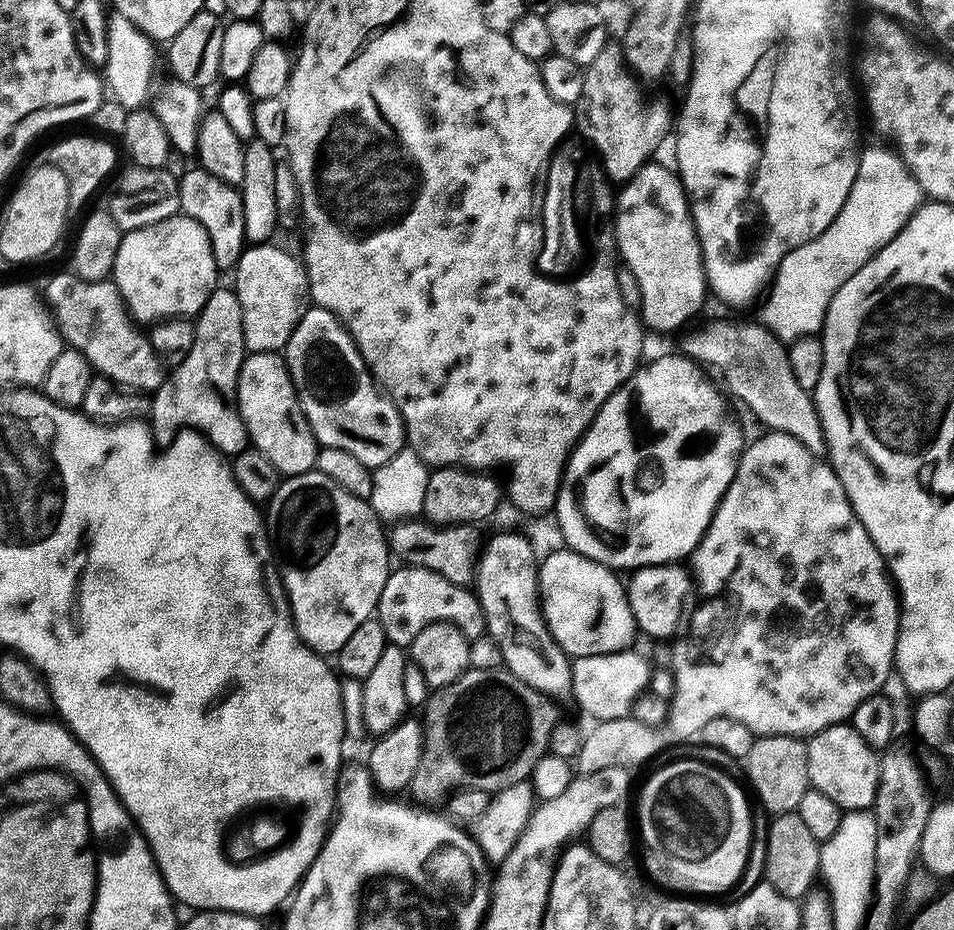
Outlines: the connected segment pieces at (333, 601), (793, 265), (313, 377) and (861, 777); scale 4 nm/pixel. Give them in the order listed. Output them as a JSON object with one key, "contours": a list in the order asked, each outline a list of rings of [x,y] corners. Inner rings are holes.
{"contours":[[[[313,470],[281,479],[278,490],[266,504],[266,527],[278,561],[280,580],[288,596],[288,606],[292,609],[292,624],[300,640],[307,648],[321,654],[340,652],[350,634],[354,634],[362,622],[376,616],[382,586],[386,586],[390,571],[385,525],[369,501],[350,494],[350,490],[342,490],[338,482]]],[[[865,147],[861,151],[854,186],[850,186],[850,194],[838,218],[834,218],[831,226],[818,238],[790,250],[790,254],[786,254],[776,268],[770,280],[772,289],[768,292],[768,301],[765,302],[759,319],[764,327],[769,328],[781,342],[812,338],[815,332],[817,335],[824,327],[824,315],[834,294],[842,286],[842,282],[850,279],[868,259],[876,254],[879,248],[896,236],[904,227],[908,217],[920,207],[922,203],[920,184],[912,177],[912,172],[904,165],[899,155],[891,147],[889,148]]],[[[309,307],[294,334],[290,334],[290,342],[282,355],[288,362],[300,409],[310,422],[317,445],[346,450],[373,470],[382,466],[382,462],[390,462],[390,458],[405,447],[404,420],[400,412],[372,379],[352,335],[336,313]]],[[[851,723],[823,728],[807,741],[808,783],[826,798],[838,802],[845,812],[863,812],[871,809],[880,777],[880,756]]]]}

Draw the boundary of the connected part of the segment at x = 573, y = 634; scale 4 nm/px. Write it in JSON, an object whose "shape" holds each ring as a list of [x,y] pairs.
{"shape":[[[563,551],[550,553],[548,560],[538,564],[540,610],[554,642],[569,658],[625,651],[638,636],[638,629],[619,575],[582,554]]]}

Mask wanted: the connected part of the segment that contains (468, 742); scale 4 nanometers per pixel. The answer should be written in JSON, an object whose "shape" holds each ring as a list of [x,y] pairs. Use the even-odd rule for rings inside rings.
{"shape":[[[503,666],[494,670],[469,667],[457,680],[450,682],[450,686],[435,689],[422,709],[424,749],[414,788],[428,796],[462,788],[495,794],[528,780],[534,766],[538,766],[543,756],[549,755],[552,732],[561,723],[562,717],[556,704],[553,697],[534,690],[534,686],[526,686],[526,682]]]}

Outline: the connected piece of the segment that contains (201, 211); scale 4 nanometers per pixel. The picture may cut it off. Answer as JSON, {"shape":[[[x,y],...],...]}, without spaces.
{"shape":[[[199,166],[189,167],[180,181],[180,212],[194,218],[206,230],[210,238],[210,246],[214,250],[214,262],[217,269],[235,269],[240,255],[245,250],[244,238],[244,207],[239,191],[233,185],[214,178],[207,170]]]}

